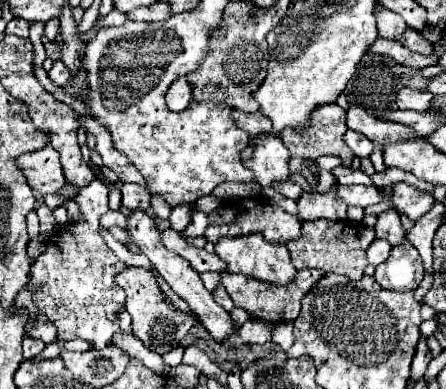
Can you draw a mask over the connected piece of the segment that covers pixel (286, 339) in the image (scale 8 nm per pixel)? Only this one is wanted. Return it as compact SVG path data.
M293 321L276 324L276 326L272 328L272 342L277 344L284 352L287 352L294 342L293 330Z

